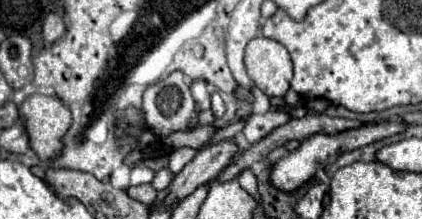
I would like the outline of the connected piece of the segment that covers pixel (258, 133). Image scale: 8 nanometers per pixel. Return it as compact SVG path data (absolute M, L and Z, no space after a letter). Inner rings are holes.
M268 111L268 113L264 113L264 115L252 113L250 119L246 121L242 133L244 133L246 141L248 141L250 145L254 145L254 143L258 143L260 139L264 139L270 131L274 131L276 127L280 127L280 125L284 125L284 123L288 123L288 121L290 121L290 117L288 117L284 111Z

